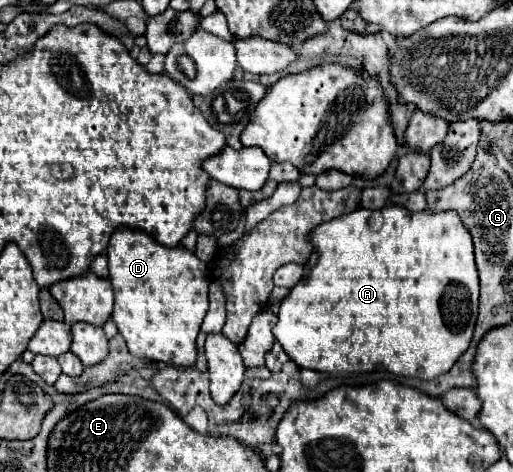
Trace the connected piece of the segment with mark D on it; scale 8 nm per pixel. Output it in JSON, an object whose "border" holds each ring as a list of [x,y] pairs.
{"border":[[[118,228],[110,238],[106,256],[110,270],[108,278],[112,282],[116,296],[112,320],[118,326],[122,338],[126,340],[130,354],[136,358],[164,362],[176,368],[192,366],[196,362],[196,336],[200,332],[202,318],[208,310],[208,284],[210,284],[208,266],[184,246],[166,248],[146,232],[134,228]]]}

